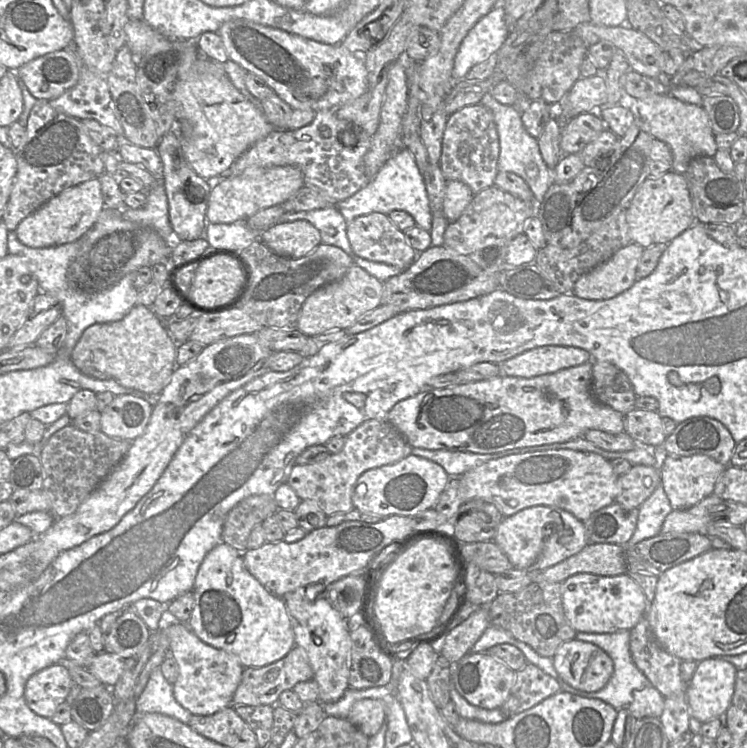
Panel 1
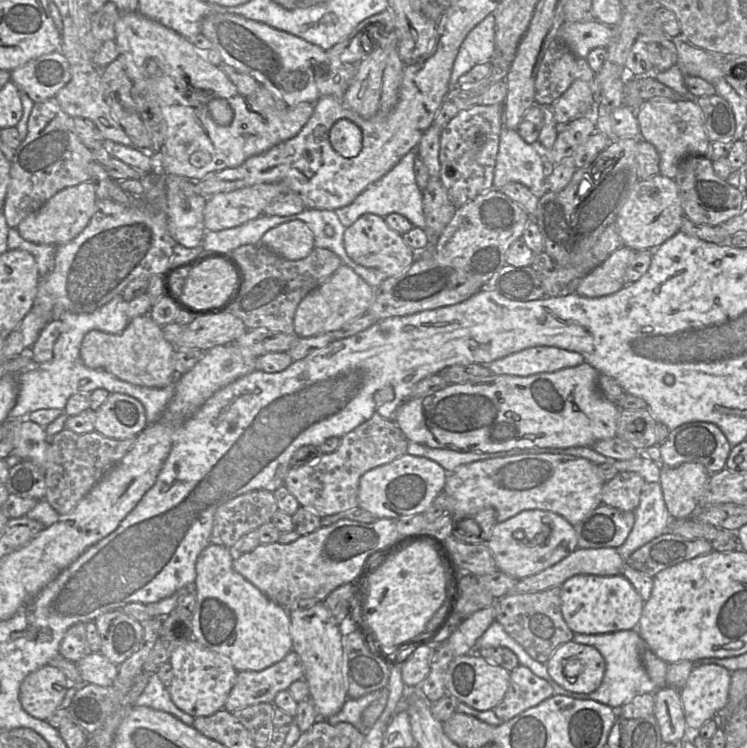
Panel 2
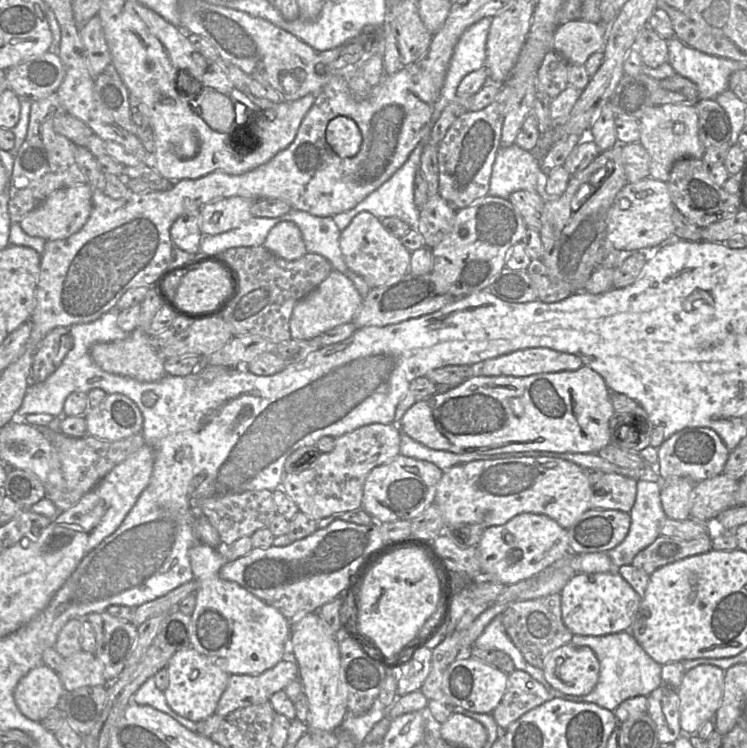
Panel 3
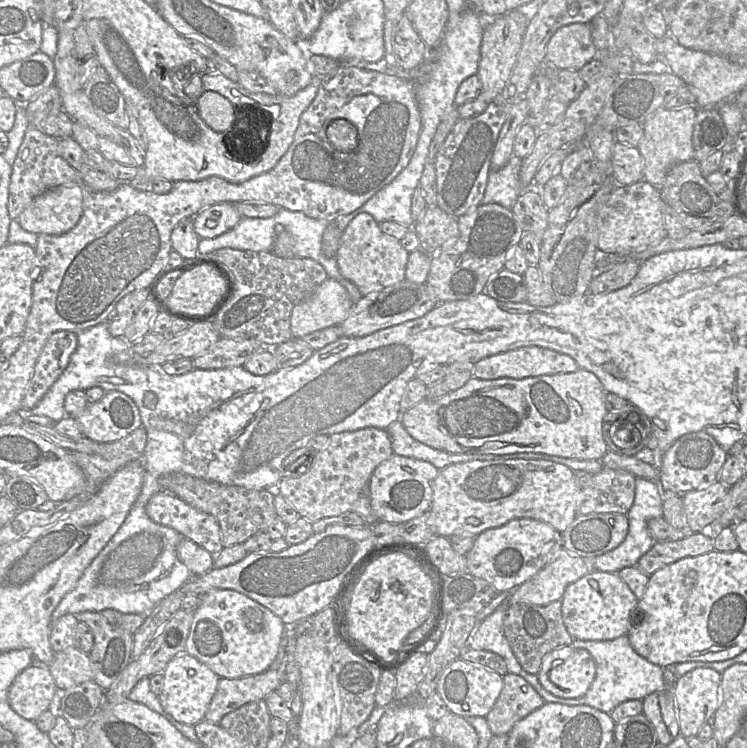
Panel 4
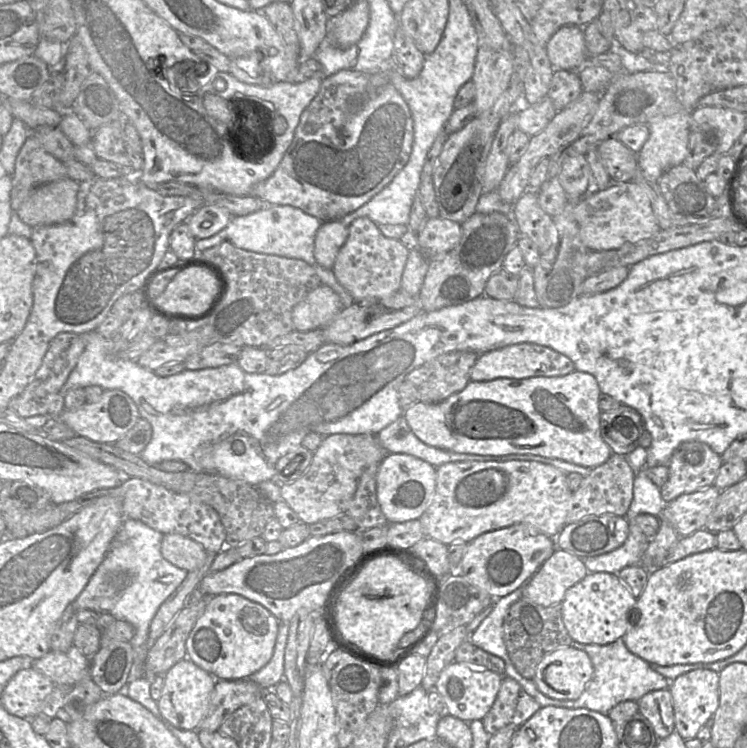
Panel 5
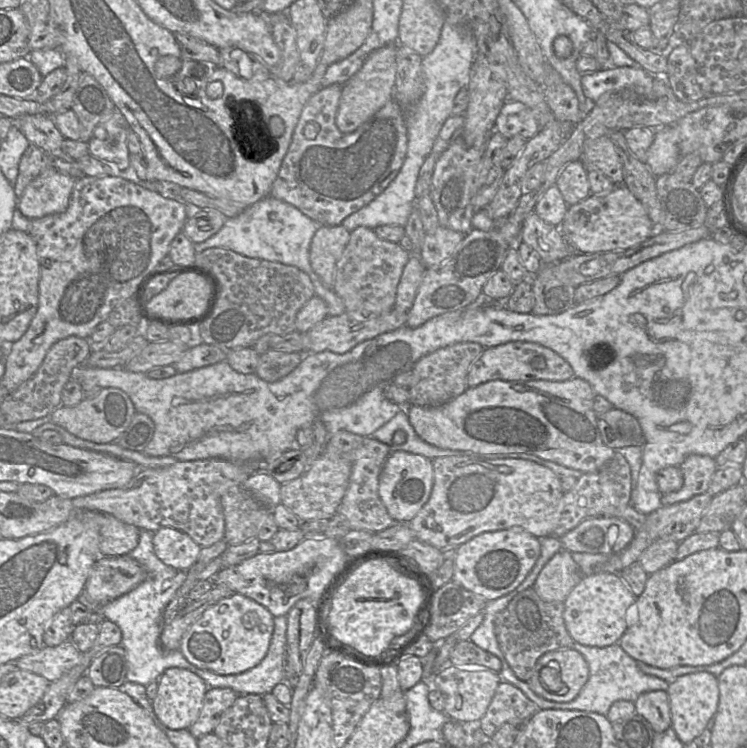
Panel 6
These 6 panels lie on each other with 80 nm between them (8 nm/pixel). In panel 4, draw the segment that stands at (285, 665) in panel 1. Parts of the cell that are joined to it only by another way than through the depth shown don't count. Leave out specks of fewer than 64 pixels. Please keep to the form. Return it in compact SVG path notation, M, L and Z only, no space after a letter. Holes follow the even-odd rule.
M283 667L241 678L220 678L204 720L220 724L226 714L246 703L264 700L283 680Z

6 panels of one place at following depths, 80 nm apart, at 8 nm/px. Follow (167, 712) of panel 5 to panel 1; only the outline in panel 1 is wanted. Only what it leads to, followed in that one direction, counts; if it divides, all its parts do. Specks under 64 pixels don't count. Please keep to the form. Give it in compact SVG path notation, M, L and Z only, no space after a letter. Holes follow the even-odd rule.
M175 621L168 626L170 654L178 664L178 677L173 684L176 701L192 715L213 715L229 707L244 671L233 654L200 640L186 623Z

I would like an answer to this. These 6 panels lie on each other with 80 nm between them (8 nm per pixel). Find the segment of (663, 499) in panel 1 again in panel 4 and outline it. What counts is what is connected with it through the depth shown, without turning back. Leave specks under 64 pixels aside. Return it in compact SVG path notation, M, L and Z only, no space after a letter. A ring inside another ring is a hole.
M636 477L635 498L627 517L629 531L625 540L615 549L593 559L587 559L590 561L590 566L593 570L618 573L626 567L637 566L639 559L651 549L656 540L648 530L648 522L651 519L663 517L662 490L658 479L648 480L643 477Z

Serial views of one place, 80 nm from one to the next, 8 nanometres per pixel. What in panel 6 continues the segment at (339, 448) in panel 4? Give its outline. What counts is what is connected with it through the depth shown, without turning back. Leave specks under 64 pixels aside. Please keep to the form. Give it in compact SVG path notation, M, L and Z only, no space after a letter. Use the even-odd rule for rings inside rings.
M324 453L297 479L281 485L281 504L301 522L328 518L337 512L347 490L351 474L350 462L345 459L331 459Z

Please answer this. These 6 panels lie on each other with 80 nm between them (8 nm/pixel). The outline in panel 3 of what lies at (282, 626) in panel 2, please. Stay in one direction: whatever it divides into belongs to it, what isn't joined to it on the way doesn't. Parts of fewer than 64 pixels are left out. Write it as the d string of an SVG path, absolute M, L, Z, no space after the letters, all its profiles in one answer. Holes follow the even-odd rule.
M197 542L189 549L194 580L198 582L195 593L196 605L190 622L190 645L230 675L258 675L274 667L283 659L285 643L290 635L290 621L276 608L268 605L238 583L220 577L221 567L228 562L224 548L214 548Z

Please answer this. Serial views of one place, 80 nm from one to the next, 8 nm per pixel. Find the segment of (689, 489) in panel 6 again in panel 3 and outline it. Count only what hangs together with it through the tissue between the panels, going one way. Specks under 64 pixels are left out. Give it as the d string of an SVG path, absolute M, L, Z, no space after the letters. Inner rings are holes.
M686 428L671 435L658 448L656 469L661 481L682 477L697 484L723 473L729 453L723 440L711 428Z

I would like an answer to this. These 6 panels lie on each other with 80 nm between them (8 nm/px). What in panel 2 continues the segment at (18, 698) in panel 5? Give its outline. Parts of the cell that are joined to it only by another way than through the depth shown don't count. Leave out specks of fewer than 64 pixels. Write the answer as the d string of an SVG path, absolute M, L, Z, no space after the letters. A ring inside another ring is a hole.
M45 665L24 679L20 686L19 700L29 715L46 721L61 706L71 685L61 670Z

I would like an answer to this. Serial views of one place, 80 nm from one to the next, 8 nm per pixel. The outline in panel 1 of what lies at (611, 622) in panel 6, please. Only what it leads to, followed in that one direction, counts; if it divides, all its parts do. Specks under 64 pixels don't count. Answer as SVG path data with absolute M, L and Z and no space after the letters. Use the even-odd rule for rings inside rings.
M577 573L568 577L561 585L564 614L577 632L615 633L631 630L646 616L648 601L641 587L627 574L601 576Z

